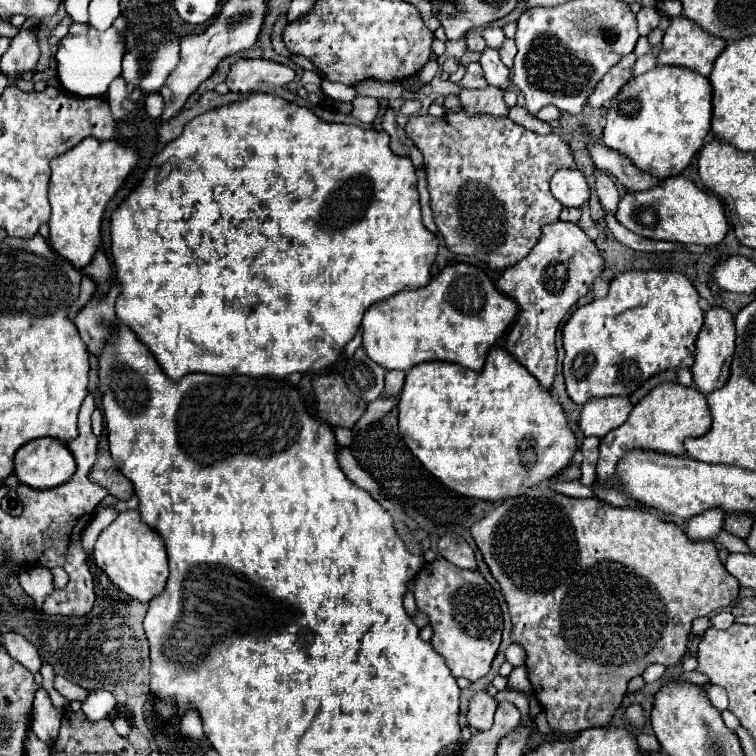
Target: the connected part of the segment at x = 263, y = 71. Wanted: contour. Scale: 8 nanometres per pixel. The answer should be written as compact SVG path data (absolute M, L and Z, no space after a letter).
M237 60L231 66L225 84L229 86L231 92L247 94L247 92L255 92L259 88L259 84L285 86L285 84L293 82L293 78L295 78L293 68L277 64L277 62L269 62L269 60Z

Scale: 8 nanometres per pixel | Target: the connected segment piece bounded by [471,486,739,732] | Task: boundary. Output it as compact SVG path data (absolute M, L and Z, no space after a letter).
M535 486L527 492L523 492L521 496L501 502L501 506L497 506L491 514L487 514L483 520L475 522L471 526L471 536L477 544L477 548L481 550L483 560L487 562L493 578L501 586L501 594L509 606L509 614L513 620L511 640L515 644L523 646L523 650L527 654L525 666L529 672L529 680L533 684L533 692L535 692L537 700L541 702L541 706L547 714L549 726L553 730L559 730L559 732L581 732L581 730L595 728L595 726L607 726L613 712L619 708L619 704L627 692L629 680L633 676L643 674L643 670L655 662L663 664L663 666L679 664L685 656L685 650L687 650L693 620L699 616L709 616L715 610L727 608L739 594L739 582L731 574L727 574L725 566L719 560L717 548L711 540L693 542L683 534L683 530L679 530L677 524L663 522L647 510L613 508L611 504L589 506L589 498L583 498L583 500L581 498L567 498L567 496L551 490L549 486Z

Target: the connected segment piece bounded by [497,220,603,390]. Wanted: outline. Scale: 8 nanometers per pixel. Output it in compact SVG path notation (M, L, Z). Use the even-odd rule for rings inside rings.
M559 220L553 224L545 224L543 236L529 252L529 256L507 268L497 282L499 290L519 304L519 316L511 326L507 350L539 380L545 390L551 388L555 376L555 334L559 322L565 318L571 306L589 292L593 280L601 272L603 258L597 246L577 224Z

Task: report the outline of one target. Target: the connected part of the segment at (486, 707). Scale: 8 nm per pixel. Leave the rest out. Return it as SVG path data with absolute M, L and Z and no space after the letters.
M477 692L469 700L469 710L467 710L469 726L473 726L477 730L489 730L493 726L495 710L497 710L495 698L487 692Z

